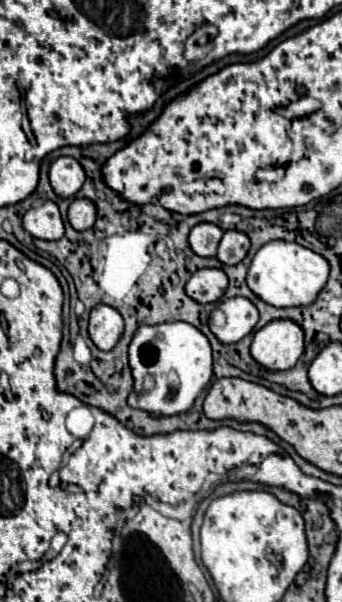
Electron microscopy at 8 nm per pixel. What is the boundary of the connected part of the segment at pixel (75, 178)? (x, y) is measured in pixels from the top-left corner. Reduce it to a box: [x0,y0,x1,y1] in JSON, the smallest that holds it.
[50,156,86,198]

